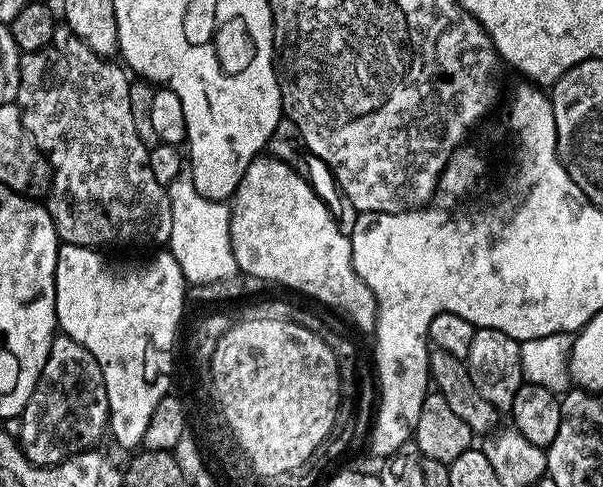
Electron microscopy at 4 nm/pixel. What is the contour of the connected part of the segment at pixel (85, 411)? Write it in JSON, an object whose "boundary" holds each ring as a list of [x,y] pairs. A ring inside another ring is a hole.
{"boundary":[[[65,335],[55,336],[48,363],[40,371],[36,391],[32,391],[20,420],[22,426],[16,440],[33,465],[58,465],[78,453],[93,450],[97,446],[94,444],[107,436],[110,408],[104,375],[100,375],[100,363],[92,359],[88,347],[80,347],[76,339]]]}

